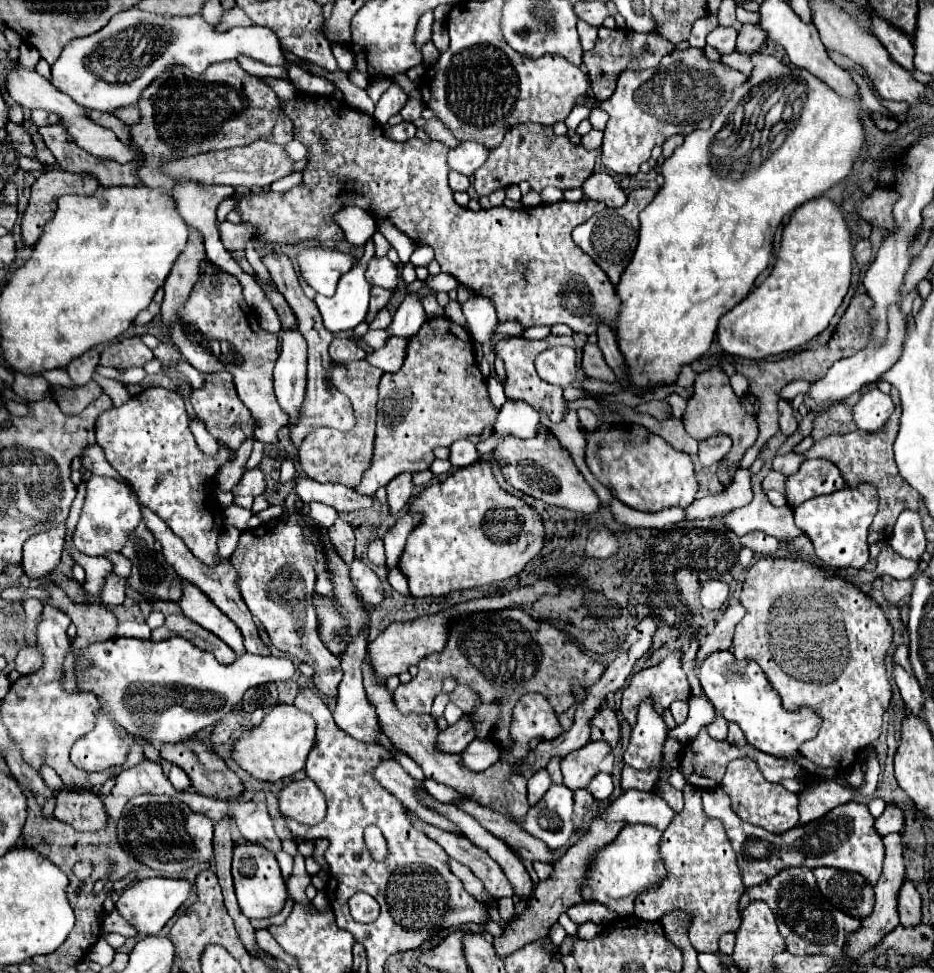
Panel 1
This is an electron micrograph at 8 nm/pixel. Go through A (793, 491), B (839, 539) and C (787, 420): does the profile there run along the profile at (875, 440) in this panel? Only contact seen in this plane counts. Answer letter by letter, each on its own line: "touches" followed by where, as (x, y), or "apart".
A: touches (832, 464)
B: touches (877, 504)
C: apart

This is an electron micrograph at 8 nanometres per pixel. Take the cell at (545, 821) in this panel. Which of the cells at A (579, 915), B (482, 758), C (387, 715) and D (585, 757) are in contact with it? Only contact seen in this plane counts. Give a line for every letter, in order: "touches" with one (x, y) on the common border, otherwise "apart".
A: apart
B: apart
C: touches (525, 814)
D: touches (568, 787)

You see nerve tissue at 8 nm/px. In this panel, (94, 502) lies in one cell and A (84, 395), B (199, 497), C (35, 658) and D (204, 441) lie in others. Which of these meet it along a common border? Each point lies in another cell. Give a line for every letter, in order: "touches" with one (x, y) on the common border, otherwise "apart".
A: apart
B: touches (133, 491)
C: apart
D: apart

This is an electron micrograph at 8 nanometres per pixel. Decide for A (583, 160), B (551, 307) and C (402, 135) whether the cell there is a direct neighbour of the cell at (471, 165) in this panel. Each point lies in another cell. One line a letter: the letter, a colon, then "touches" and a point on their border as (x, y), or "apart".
A: touches (484, 162)
B: touches (446, 160)
C: apart

